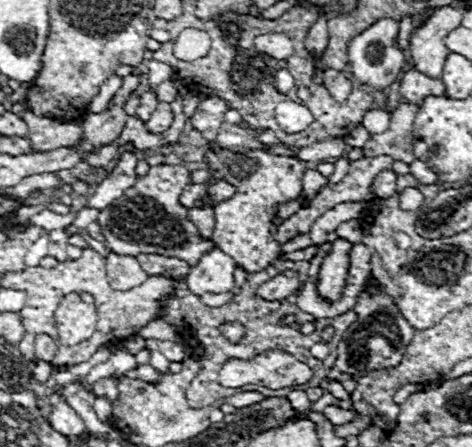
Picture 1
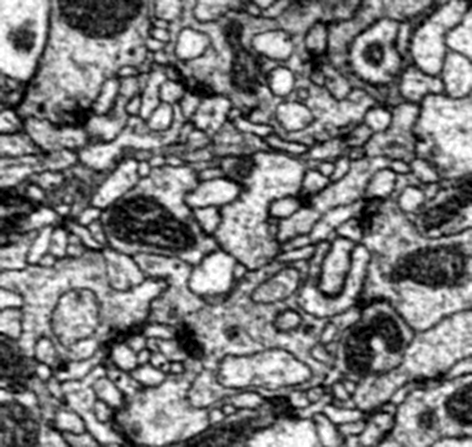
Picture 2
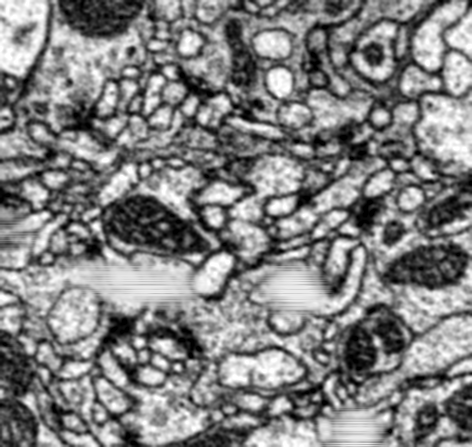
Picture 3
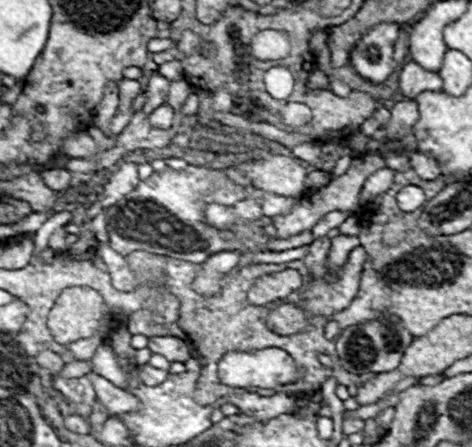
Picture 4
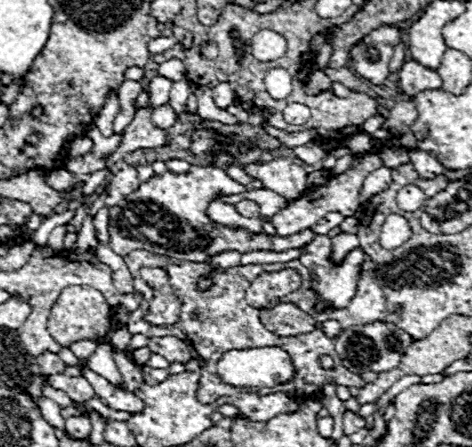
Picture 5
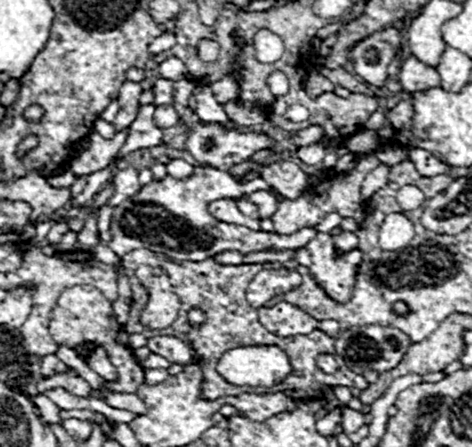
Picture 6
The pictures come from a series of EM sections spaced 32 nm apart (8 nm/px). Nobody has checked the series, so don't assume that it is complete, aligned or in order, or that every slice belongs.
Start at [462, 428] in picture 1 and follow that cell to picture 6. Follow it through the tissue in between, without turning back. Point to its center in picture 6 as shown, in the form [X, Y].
[431, 416]

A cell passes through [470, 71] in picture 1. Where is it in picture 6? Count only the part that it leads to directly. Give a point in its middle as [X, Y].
[454, 70]

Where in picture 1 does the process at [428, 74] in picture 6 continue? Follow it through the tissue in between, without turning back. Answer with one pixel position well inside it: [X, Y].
[414, 86]

